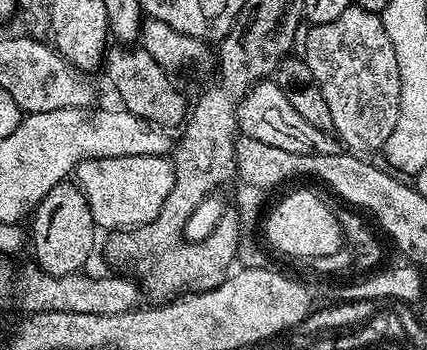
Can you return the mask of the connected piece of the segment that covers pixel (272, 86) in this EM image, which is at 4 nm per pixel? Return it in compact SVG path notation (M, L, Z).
M263 81L257 83L238 105L238 126L241 134L256 137L256 141L264 141L264 145L276 145L276 149L288 149L292 153L308 153L309 155L327 155L339 150L340 143L329 131L316 129L316 125L308 125L292 105L288 105L288 97L279 89L277 82Z

